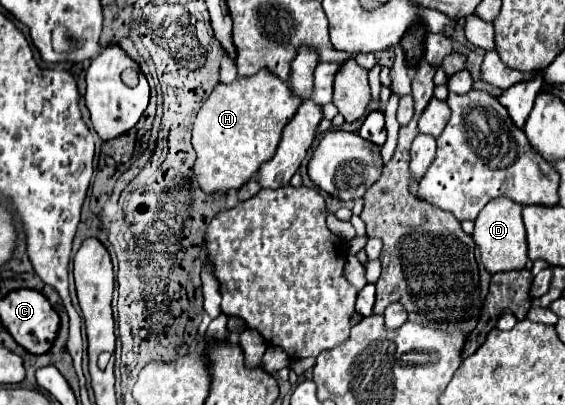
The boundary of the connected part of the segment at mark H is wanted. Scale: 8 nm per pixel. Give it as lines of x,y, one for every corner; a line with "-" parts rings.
259,71
253,79
237,77
229,85
219,83
193,123
191,145
197,153
193,181
209,195
227,193
231,189
239,191
259,167
275,155
283,129
297,107
299,99
293,97
287,83
271,75
271,71

